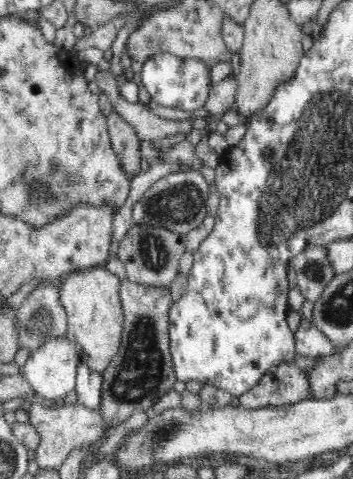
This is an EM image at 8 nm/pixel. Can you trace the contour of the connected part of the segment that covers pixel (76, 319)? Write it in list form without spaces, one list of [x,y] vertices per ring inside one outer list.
[[[97,265],[69,272],[57,283],[61,303],[66,311],[66,338],[77,348],[80,361],[103,374],[117,355],[122,341],[124,309],[120,289],[124,281],[107,270],[105,265]]]

